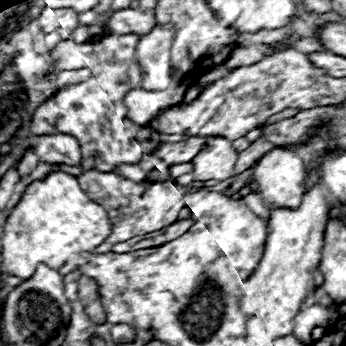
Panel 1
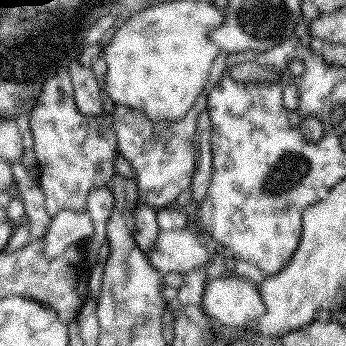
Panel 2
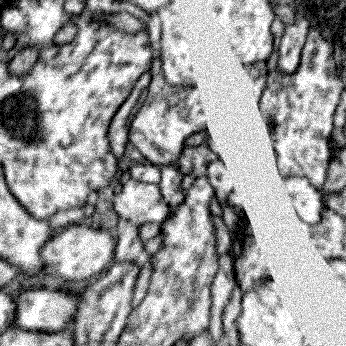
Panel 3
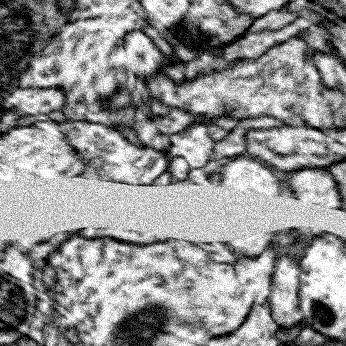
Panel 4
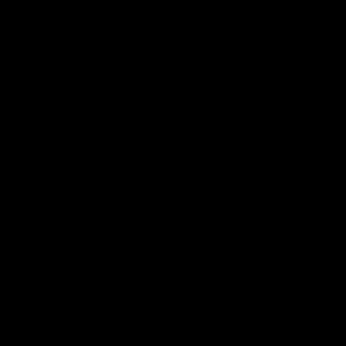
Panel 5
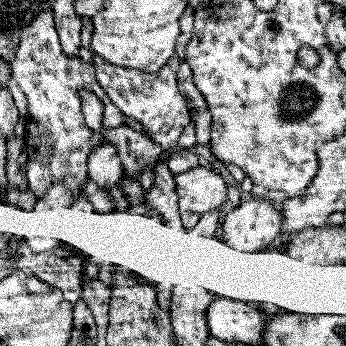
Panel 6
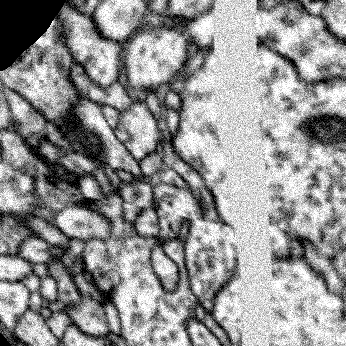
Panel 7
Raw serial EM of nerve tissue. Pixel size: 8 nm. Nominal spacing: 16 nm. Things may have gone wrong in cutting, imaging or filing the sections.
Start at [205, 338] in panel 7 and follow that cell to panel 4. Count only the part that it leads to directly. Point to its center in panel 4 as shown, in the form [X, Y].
[26, 101]

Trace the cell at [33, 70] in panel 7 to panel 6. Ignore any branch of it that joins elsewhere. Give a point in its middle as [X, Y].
[134, 320]

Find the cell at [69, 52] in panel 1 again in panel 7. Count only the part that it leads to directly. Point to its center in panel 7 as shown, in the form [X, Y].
[89, 317]

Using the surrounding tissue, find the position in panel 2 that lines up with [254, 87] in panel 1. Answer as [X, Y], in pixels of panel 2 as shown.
[121, 319]

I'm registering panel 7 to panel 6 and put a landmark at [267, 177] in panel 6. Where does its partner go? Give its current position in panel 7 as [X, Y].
[196, 89]

